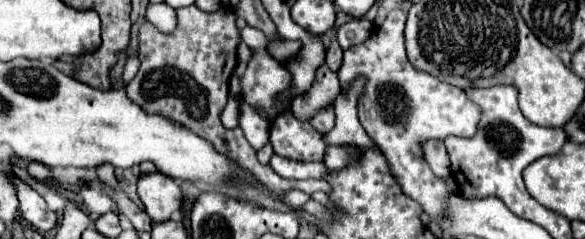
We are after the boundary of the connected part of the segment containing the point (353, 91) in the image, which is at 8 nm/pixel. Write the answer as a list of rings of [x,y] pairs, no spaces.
[[[354,80],[346,92],[334,100],[336,126],[326,134],[328,144],[358,144],[360,148],[378,148],[372,138],[366,136],[358,120],[358,96],[362,94],[362,80]]]

